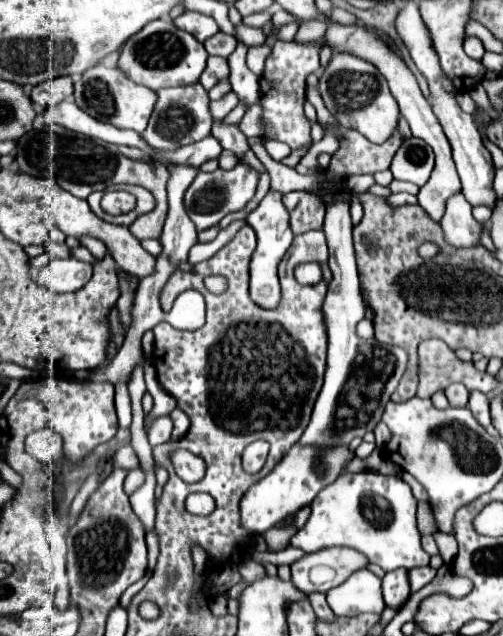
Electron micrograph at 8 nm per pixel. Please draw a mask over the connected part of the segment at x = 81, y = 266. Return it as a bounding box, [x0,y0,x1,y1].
[34,260,92,292]

